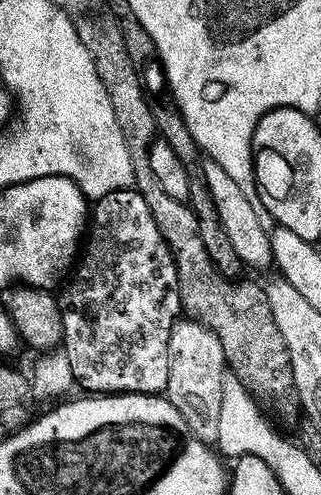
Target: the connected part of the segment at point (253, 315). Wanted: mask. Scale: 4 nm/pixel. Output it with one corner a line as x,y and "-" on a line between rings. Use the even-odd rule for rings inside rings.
103,16
103,18
76,19
75,25
79,40
83,48
87,48
95,64
95,72
107,92
109,103
115,112
115,124
119,124
119,132
123,136
123,144
127,144
129,163
133,169
133,186
143,196
143,200
147,200
147,208
151,208
151,216
155,216
155,224
159,224
159,232
163,232
163,240
167,240
173,253
173,259
177,265
177,291
181,297
184,313
193,321
215,332
215,336
219,336
219,344
223,344
226,367
249,389
249,393
262,407
270,406
281,418
295,417
299,414
299,403
291,368
291,356
287,352
287,344
283,341
283,332
279,332
279,327
275,325
275,316
271,316
271,304
267,304
264,289
253,282
245,282
246,280
227,279
216,271
215,264
212,263
207,249
203,246
203,241
200,240
196,212
192,210
188,202
180,202
167,196
159,180
155,180
155,172
151,172
149,149
157,134
157,128
155,119
151,116
149,99
142,90
141,78
132,67
131,60
128,59
118,23
112,17

